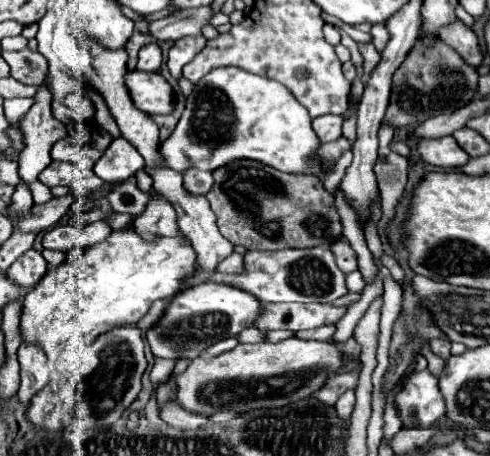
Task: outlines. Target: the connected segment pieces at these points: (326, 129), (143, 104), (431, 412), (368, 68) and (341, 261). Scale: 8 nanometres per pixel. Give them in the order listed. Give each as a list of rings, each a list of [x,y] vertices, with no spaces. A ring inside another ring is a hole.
[[[328,114],[328,116],[314,118],[312,120],[312,128],[314,128],[314,132],[318,134],[318,138],[322,142],[332,142],[332,140],[342,136],[342,122],[344,122],[342,116]]]
[[[126,72],[126,88],[130,88],[130,98],[134,106],[150,116],[172,112],[172,88],[156,72]]]
[[[414,370],[404,380],[404,388],[396,396],[396,406],[404,424],[410,424],[410,414],[414,408],[418,424],[422,424],[422,428],[430,428],[438,418],[444,416],[444,400],[438,388],[438,378],[434,378],[428,370]]]
[[[358,44],[358,50],[360,50],[362,58],[364,58],[364,78],[362,78],[362,82],[366,82],[368,76],[370,76],[370,72],[372,72],[372,68],[380,60],[380,52],[372,44]]]
[[[334,242],[332,244],[332,252],[334,252],[334,258],[336,258],[336,264],[338,268],[348,274],[348,272],[354,272],[358,266],[356,266],[356,252],[350,248],[348,242]]]

